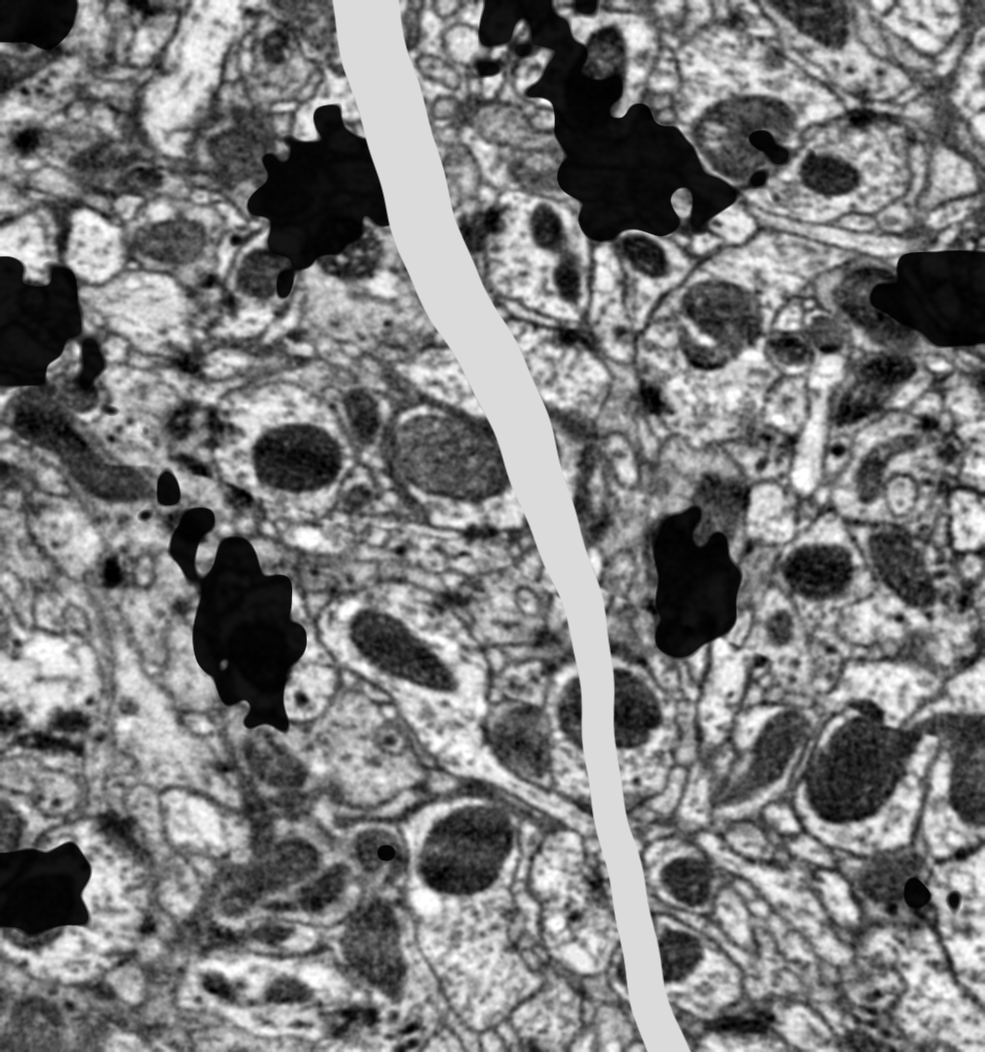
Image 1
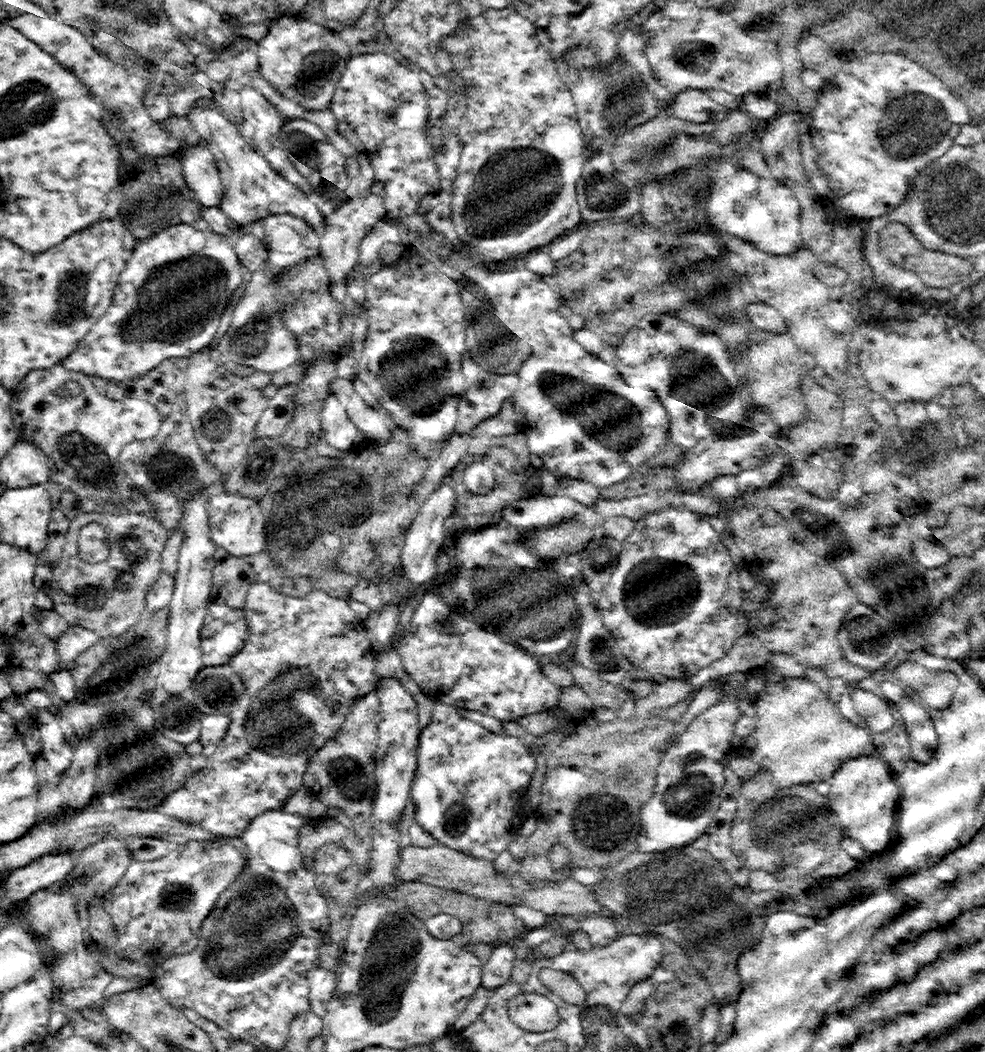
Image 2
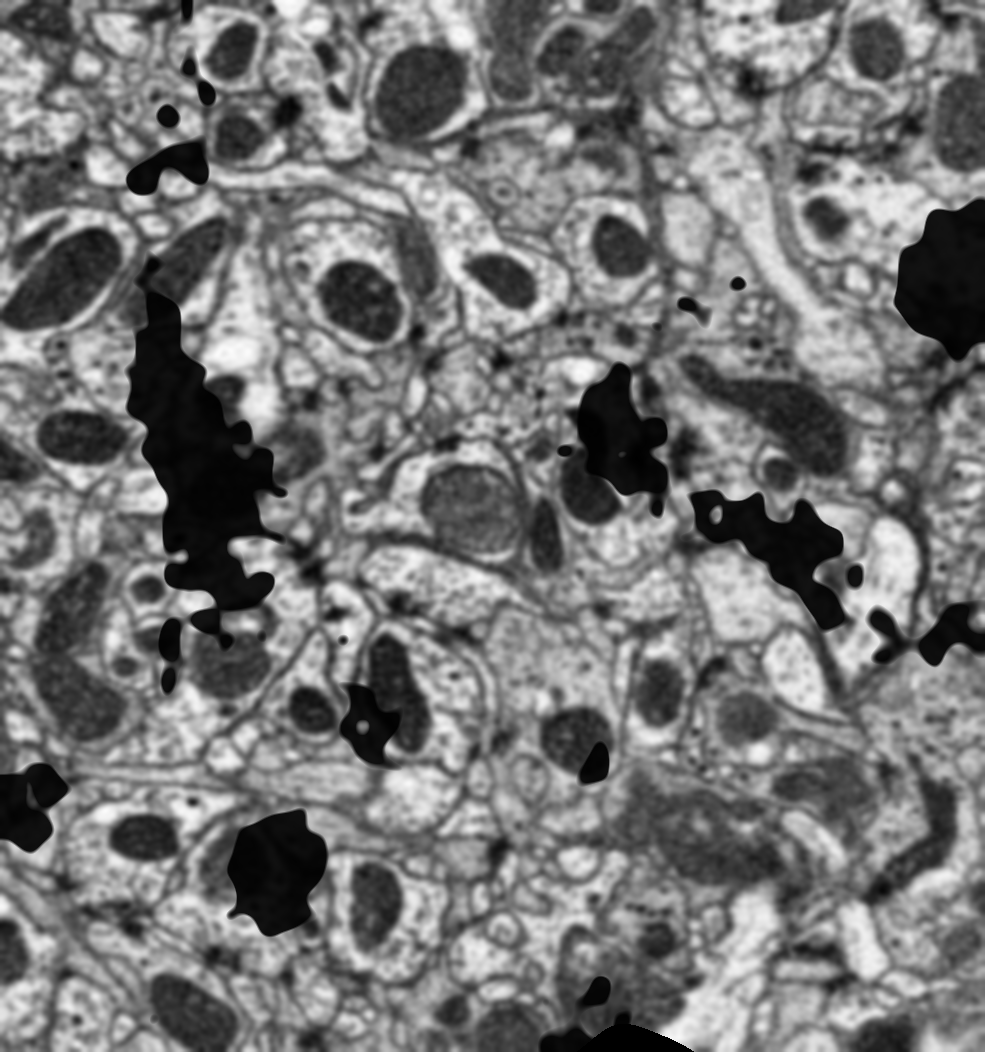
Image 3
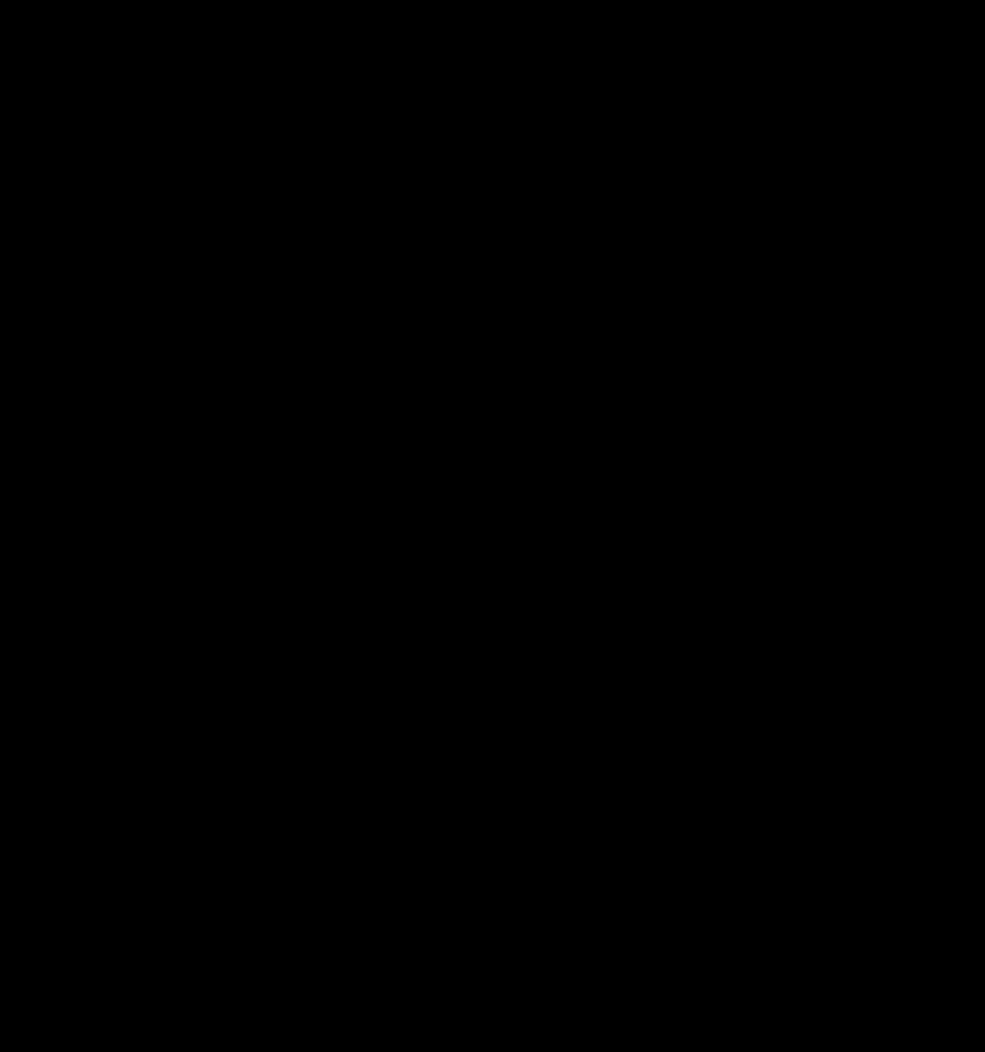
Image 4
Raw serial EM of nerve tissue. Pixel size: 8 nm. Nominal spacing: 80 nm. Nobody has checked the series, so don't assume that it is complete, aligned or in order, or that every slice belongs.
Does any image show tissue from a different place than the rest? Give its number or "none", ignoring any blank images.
none

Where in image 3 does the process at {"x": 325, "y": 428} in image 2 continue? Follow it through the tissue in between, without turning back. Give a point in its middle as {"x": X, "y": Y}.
{"x": 299, "y": 374}

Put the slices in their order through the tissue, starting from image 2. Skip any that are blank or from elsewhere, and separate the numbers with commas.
2, 1, 3

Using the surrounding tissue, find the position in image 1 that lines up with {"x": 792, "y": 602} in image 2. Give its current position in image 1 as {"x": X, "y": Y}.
{"x": 159, "y": 430}

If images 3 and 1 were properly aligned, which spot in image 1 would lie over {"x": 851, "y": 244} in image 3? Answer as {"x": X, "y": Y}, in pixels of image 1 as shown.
{"x": 46, "y": 644}

